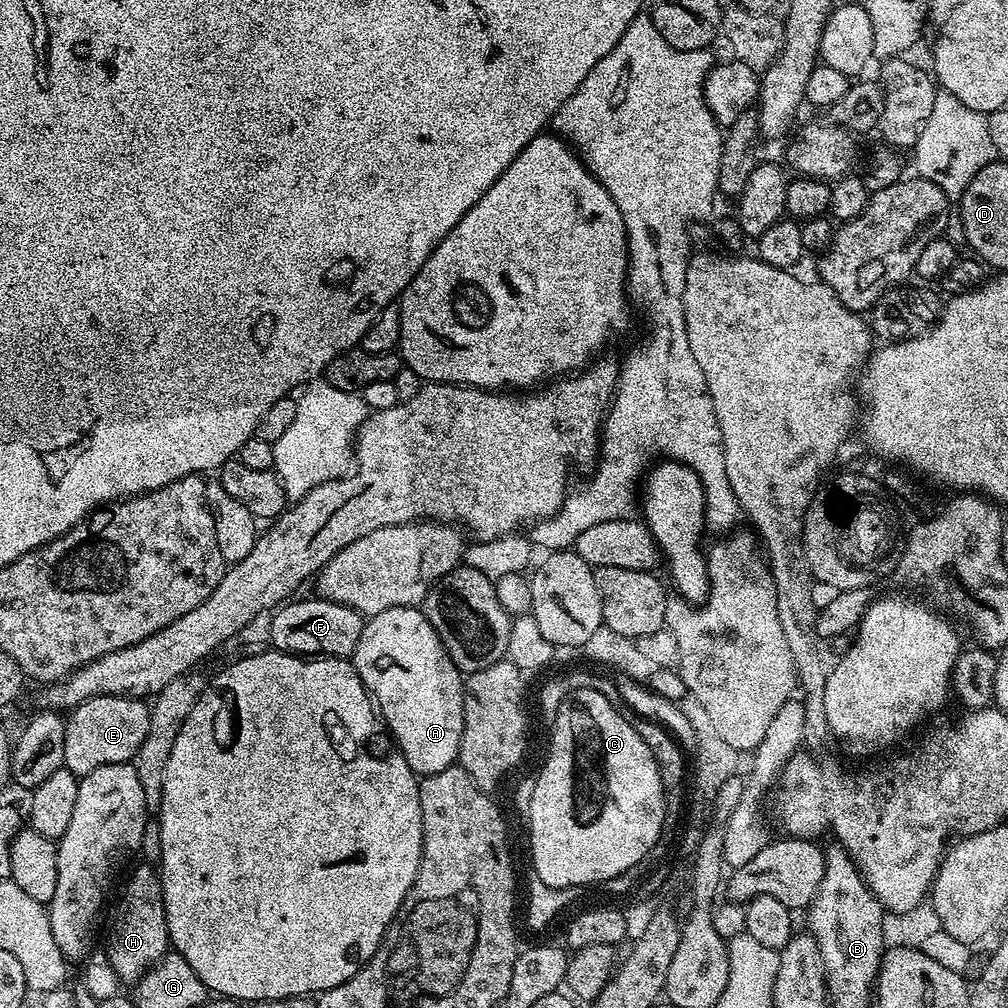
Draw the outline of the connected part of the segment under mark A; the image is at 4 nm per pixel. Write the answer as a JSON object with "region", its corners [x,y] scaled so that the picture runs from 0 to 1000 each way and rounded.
{"region":[[[416,602],[388,603],[379,605],[379,609],[374,611],[364,612],[359,633],[355,633],[355,641],[347,654],[375,703],[381,721],[414,771],[435,768],[435,764],[442,764],[453,757],[460,723],[460,675],[442,641],[438,641],[431,621],[427,621]]]}

